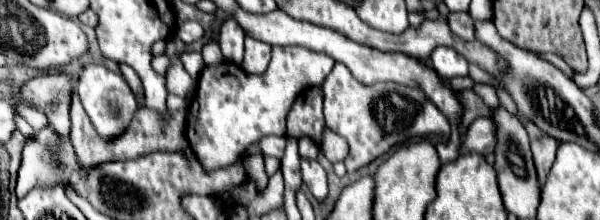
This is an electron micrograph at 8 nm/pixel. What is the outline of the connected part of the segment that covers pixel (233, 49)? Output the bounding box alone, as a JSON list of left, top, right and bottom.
[218,19,245,65]

